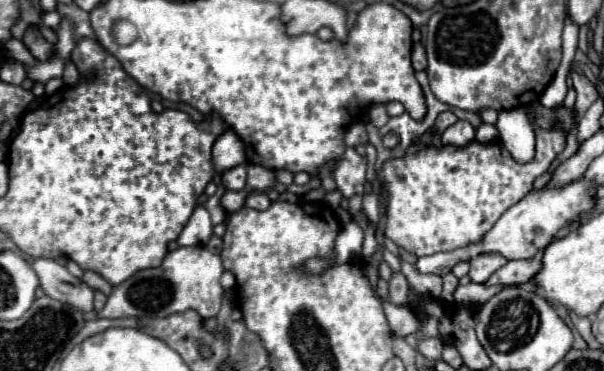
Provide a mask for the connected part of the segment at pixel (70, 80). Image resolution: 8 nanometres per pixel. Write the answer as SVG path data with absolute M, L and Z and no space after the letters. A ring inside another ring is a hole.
M67 61L67 63L65 63L63 81L65 81L65 85L75 85L75 83L79 81L79 71L77 71L77 67L73 65L73 61Z

